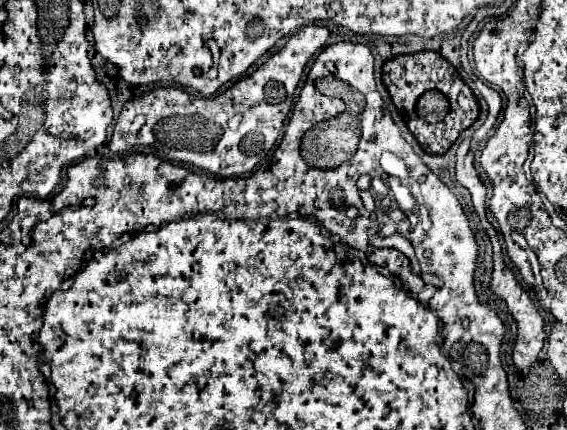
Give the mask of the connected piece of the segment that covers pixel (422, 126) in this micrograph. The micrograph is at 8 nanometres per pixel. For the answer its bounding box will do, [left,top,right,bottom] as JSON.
[382,51,478,155]

